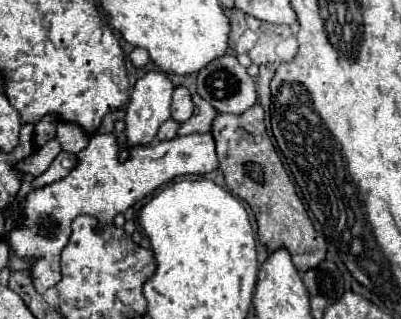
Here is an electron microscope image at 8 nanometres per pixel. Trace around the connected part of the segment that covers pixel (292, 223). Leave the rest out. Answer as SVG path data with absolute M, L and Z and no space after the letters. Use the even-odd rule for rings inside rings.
M253 105L251 109L247 109L239 115L217 115L215 123L211 127L211 133L217 143L217 157L219 157L219 165L221 165L227 187L235 195L245 199L255 213L259 241L267 247L267 251L287 247L291 251L293 263L299 271L317 267L325 259L325 253L327 253L325 239L315 231L301 199L295 193L295 187L293 187L287 171L281 165L281 159L277 157L277 151L267 135L265 123L263 123L261 105ZM247 163L253 163L261 169L261 173L263 173L261 183L247 175L247 169L245 169Z

